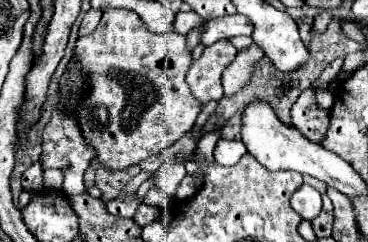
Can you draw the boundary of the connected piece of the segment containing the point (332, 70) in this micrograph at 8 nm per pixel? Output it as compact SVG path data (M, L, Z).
M337 58L333 62L331 62L328 67L322 72L320 77L318 78L319 82L319 88L318 91L324 91L328 89L328 84L330 81L334 80L338 73L340 72L340 69L343 65L343 58Z

